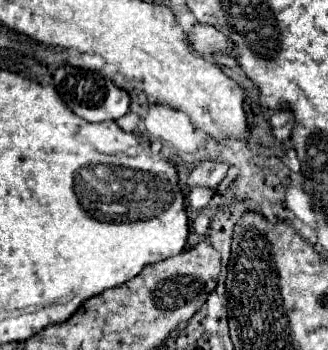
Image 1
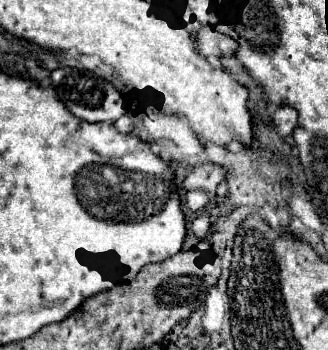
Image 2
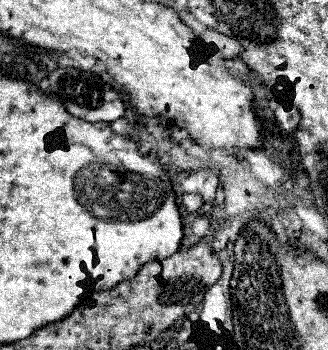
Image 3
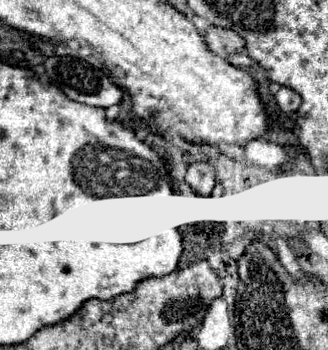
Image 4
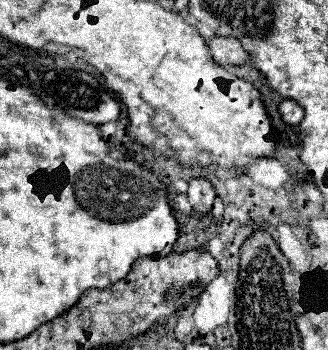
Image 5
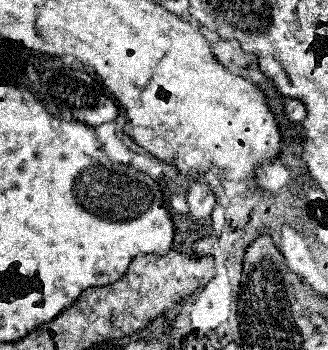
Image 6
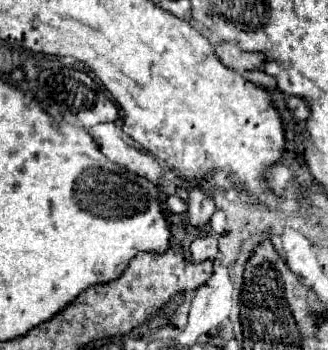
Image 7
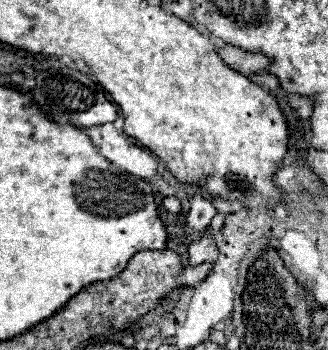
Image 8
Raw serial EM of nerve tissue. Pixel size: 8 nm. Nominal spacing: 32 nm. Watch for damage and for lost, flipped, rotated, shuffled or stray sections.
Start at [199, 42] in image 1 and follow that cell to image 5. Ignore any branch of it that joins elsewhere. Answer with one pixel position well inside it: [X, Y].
[229, 52]

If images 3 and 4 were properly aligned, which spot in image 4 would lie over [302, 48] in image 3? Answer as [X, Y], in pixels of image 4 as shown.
[301, 39]

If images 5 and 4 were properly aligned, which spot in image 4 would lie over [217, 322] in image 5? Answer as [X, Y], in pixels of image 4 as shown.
[219, 343]

